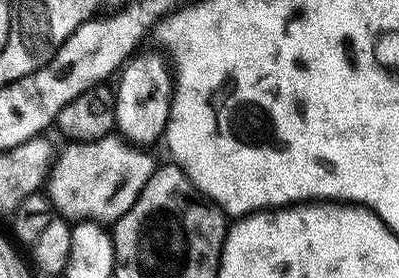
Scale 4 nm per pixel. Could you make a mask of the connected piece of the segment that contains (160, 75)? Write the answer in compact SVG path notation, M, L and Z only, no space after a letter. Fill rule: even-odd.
M142 52L132 56L121 69L115 95L115 123L118 131L129 140L147 144L147 141L164 135L171 113L171 98L175 95L175 82L168 57L166 60L155 52Z

